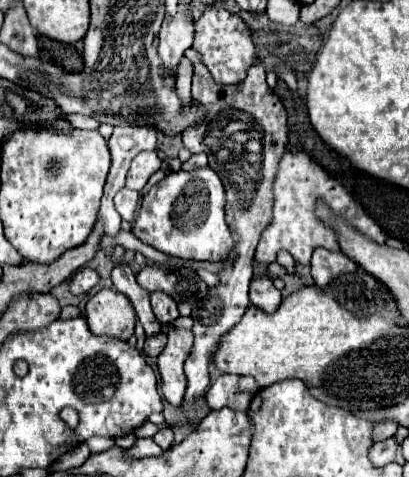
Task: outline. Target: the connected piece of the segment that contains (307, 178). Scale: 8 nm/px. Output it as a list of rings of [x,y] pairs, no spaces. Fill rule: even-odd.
[[[284,153],[280,161],[280,171],[274,183],[274,219],[260,237],[260,243],[256,247],[256,261],[272,263],[276,261],[278,251],[288,251],[296,259],[296,263],[304,267],[304,265],[310,265],[312,251],[316,247],[338,251],[336,233],[326,229],[326,225],[322,225],[314,215],[314,203],[318,199],[324,199],[334,213],[344,217],[360,233],[368,233],[368,237],[372,237],[378,243],[386,239],[384,231],[376,225],[376,221],[366,215],[362,205],[356,203],[352,195],[336,179],[328,175],[326,169],[314,163],[306,153]]]

